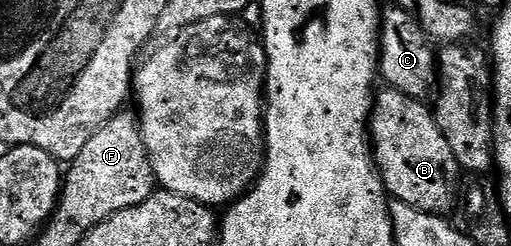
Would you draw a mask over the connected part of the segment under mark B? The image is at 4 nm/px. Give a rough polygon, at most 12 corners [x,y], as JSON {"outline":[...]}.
{"outline":[[381,88],[372,151],[395,200],[444,215],[462,170],[433,110]]}

